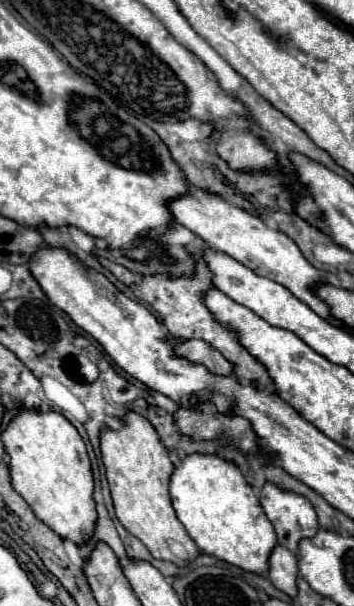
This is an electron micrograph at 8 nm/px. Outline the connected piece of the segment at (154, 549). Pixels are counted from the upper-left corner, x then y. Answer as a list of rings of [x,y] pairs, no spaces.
[[[136,412],[126,414],[124,420],[124,428],[122,430],[104,430],[100,436],[100,450],[102,450],[102,462],[106,466],[106,478],[110,484],[110,492],[112,492],[112,500],[114,500],[114,508],[116,508],[116,516],[122,522],[122,526],[136,536],[154,558],[158,560],[168,560],[176,566],[188,566],[198,554],[198,546],[194,544],[194,540],[188,536],[186,528],[180,524],[174,508],[172,508],[172,500],[170,500],[170,492],[168,492],[168,484],[170,484],[170,476],[174,470],[174,464],[168,458],[168,450],[162,446],[154,426],[142,418]]]

